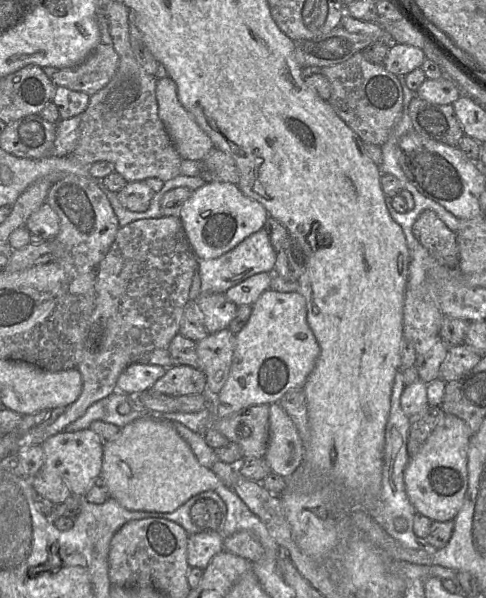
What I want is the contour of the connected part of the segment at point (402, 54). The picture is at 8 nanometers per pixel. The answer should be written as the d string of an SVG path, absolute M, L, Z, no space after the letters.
M392 43L383 62L383 66L400 78L422 66L425 60L423 50L400 43Z

